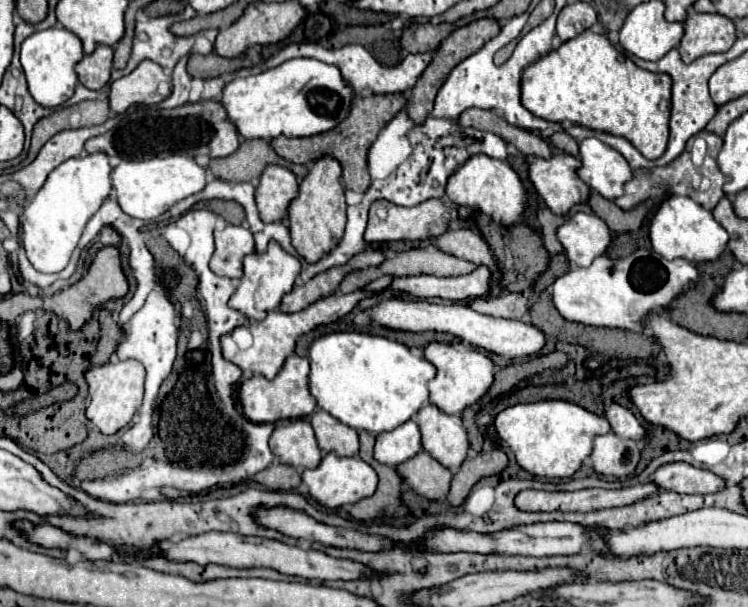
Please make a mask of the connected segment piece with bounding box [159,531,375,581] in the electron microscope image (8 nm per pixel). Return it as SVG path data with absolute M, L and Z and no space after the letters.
M205 533L197 537L185 537L177 541L161 541L161 551L173 561L195 561L199 565L217 563L227 567L271 567L285 575L299 575L309 581L327 581L327 579L357 579L361 575L375 577L365 565L353 563L347 559L335 559L315 549L301 549L297 545L285 545L265 537L245 537L239 533Z

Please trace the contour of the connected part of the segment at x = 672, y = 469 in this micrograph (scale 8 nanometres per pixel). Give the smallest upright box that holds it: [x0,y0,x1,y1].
[649,463,727,493]

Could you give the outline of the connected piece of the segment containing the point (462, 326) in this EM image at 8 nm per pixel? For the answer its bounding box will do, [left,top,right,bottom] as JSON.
[365,297,545,359]

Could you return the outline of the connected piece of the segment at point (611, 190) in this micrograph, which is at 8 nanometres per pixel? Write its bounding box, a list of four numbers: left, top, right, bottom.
[577,137,633,201]

